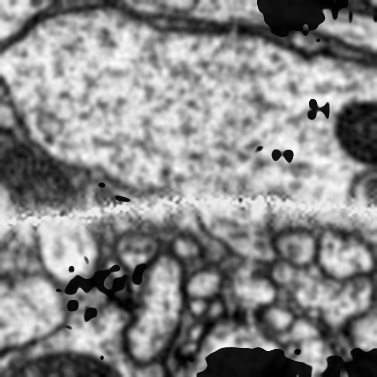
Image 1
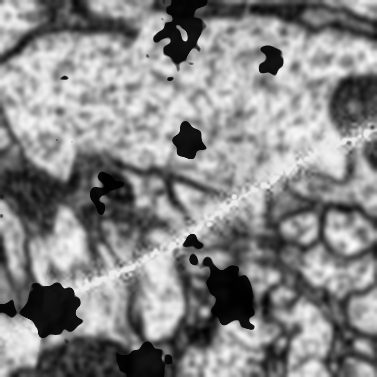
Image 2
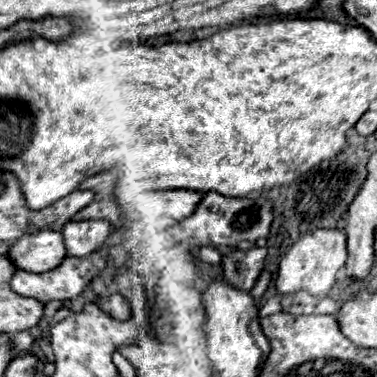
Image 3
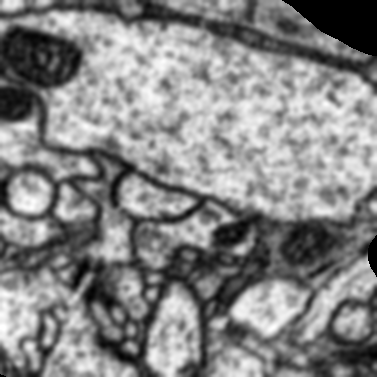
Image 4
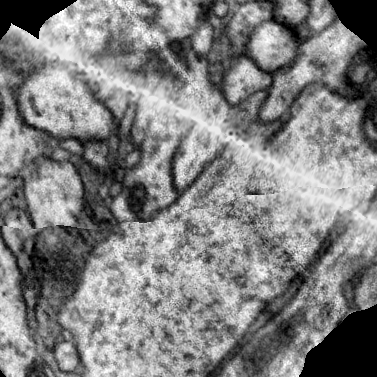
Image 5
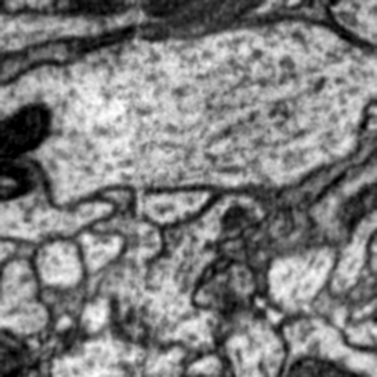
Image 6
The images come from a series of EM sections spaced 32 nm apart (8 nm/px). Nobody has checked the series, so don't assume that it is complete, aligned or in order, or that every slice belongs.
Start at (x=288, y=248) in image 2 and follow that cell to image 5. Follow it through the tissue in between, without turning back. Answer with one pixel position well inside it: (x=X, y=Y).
(x=249, y=15)

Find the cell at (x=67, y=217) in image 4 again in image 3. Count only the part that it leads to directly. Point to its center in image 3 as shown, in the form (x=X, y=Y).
(x=83, y=239)

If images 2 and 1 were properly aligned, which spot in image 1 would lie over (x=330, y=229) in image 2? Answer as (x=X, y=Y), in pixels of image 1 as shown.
(x=323, y=254)

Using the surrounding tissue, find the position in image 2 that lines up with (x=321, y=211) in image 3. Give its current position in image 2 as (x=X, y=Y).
(x=45, y=218)

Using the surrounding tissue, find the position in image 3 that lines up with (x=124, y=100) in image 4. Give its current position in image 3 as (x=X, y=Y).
(x=91, y=122)

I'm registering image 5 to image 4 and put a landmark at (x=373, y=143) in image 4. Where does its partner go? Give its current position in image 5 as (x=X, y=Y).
(x=125, y=373)

